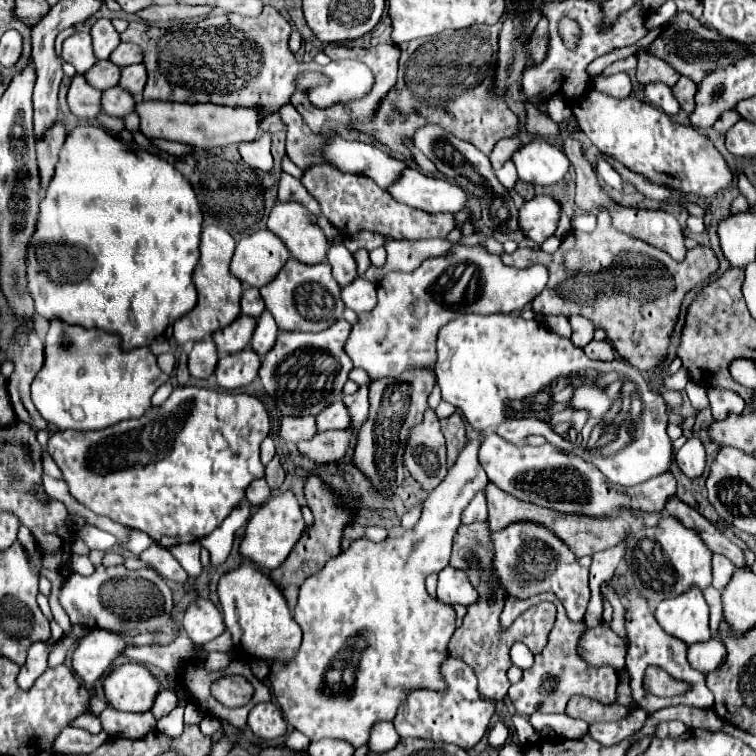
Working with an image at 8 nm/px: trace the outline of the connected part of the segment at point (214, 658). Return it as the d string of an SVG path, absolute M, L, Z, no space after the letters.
M209 653L205 667L209 671L217 671L217 669L225 669L229 665L229 655L227 653Z

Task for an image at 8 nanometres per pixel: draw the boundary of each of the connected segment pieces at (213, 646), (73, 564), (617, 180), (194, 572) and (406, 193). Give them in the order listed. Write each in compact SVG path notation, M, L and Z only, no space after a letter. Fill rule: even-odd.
M225 631L225 633L223 633L221 637L217 637L213 643L203 645L203 649L205 649L205 651L229 651L229 649L231 649L231 645L233 645L231 635Z
M72 554L70 559L70 567L75 572L85 576L89 576L95 571L95 567L89 560L88 556L78 556Z
M599 159L596 164L596 173L605 183L617 190L623 189L623 182L616 170L604 159Z
M198 541L168 548L191 577L199 577L202 571L200 562L201 545Z
M405 169L389 193L405 205L427 213L459 213L467 209L467 193L445 177L429 177L417 169Z

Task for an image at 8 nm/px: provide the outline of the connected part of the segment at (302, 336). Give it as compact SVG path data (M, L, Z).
M343 319L319 333L279 331L273 349L261 361L259 379L277 403L281 415L319 415L327 405L331 405L331 401L341 397L341 389L353 369L353 363L345 353L349 331L351 325Z

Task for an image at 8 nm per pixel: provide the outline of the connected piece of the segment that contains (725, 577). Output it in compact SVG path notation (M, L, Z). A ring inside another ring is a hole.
M713 553L713 587L715 589L721 591L729 583L733 571L735 571L735 565L731 561L727 561L725 555Z

